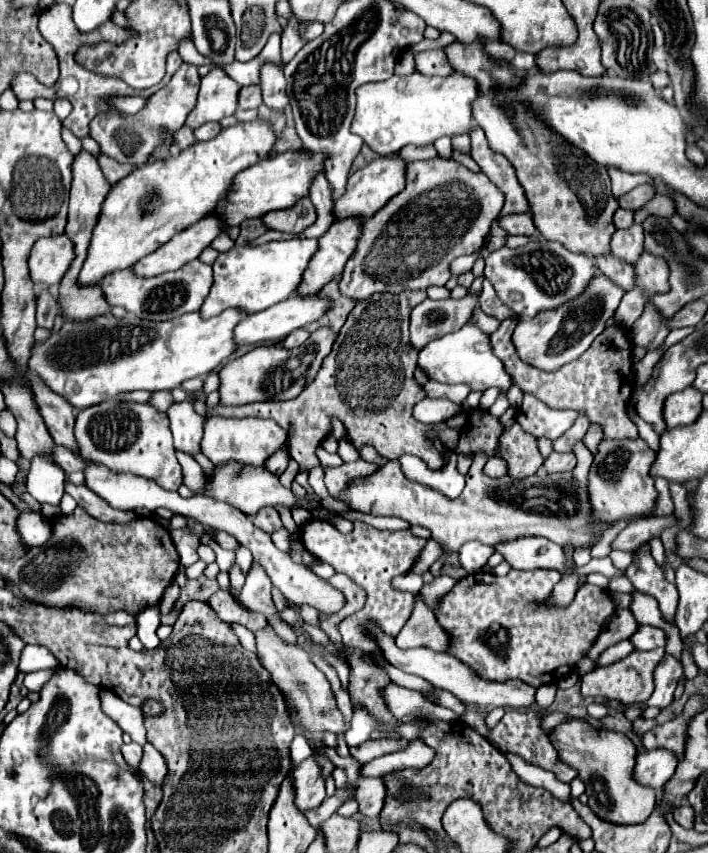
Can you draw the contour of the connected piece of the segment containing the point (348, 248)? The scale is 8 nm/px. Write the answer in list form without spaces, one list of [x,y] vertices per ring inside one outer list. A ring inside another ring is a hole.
[[[359,219],[335,221],[319,239],[317,253],[311,257],[303,273],[301,285],[297,285],[295,289],[295,295],[309,297],[309,293],[319,293],[323,285],[339,277],[343,273],[347,259],[355,251],[359,235],[361,235]]]

